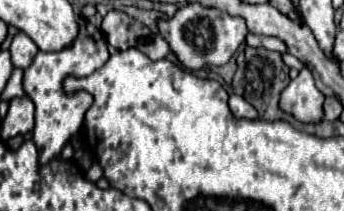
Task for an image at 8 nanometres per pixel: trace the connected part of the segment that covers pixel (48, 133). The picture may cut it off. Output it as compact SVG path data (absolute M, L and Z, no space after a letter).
M79 21L79 25L81 25L79 37L75 39L75 43L71 47L67 47L63 51L55 51L55 53L39 51L35 55L33 63L29 65L29 69L25 69L23 89L25 89L25 95L35 105L33 141L37 145L41 165L47 165L51 159L59 157L61 149L71 139L71 133L77 133L81 129L83 117L93 103L93 97L87 91L75 91L75 93L67 95L63 89L63 81L67 77L87 77L93 71L97 71L99 67L103 67L109 59L107 41L105 41L103 31L93 27L87 21Z

